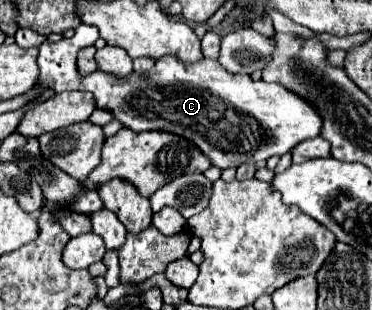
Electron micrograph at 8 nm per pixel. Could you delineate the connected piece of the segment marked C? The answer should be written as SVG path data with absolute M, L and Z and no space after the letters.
M79 25L75 29L75 35L62 38L61 41L43 41L39 45L37 65L39 65L39 77L37 77L37 95L39 99L43 91L53 89L55 93L61 91L89 91L93 93L95 107L105 109L113 113L113 119L117 119L125 129L131 129L135 133L141 131L167 131L179 137L185 137L187 141L193 141L201 153L211 161L211 165L225 169L225 167L237 167L245 161L263 161L273 155L285 155L293 149L293 145L317 137L321 131L321 119L319 113L301 97L295 93L289 93L289 89L277 85L277 83L265 83L265 81L253 81L249 75L233 75L225 71L217 61L213 59L199 59L195 63L183 63L175 55L165 55L155 61L153 69L137 75L129 73L129 77L115 77L105 71L93 71L87 77L81 77L77 71L77 53L83 47L94 45L100 38L99 30L91 25Z

